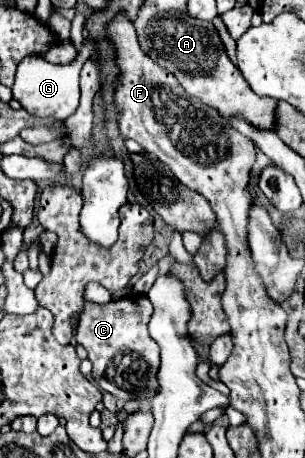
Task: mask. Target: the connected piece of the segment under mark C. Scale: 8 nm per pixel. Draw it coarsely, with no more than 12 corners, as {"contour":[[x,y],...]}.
{"contour":[[151,301],[87,303],[75,341],[117,399],[157,393]]}

